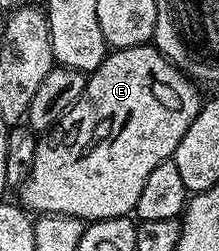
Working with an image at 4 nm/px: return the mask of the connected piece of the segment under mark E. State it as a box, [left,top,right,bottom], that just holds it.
[19,44,203,223]

